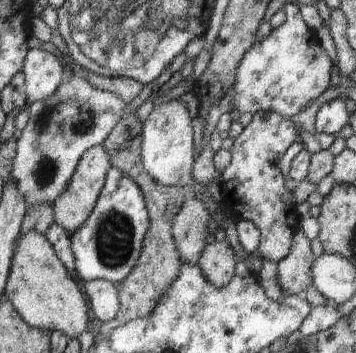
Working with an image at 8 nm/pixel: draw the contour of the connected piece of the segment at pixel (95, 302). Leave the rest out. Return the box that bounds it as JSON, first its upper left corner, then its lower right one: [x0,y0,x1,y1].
[84,280,120,322]

